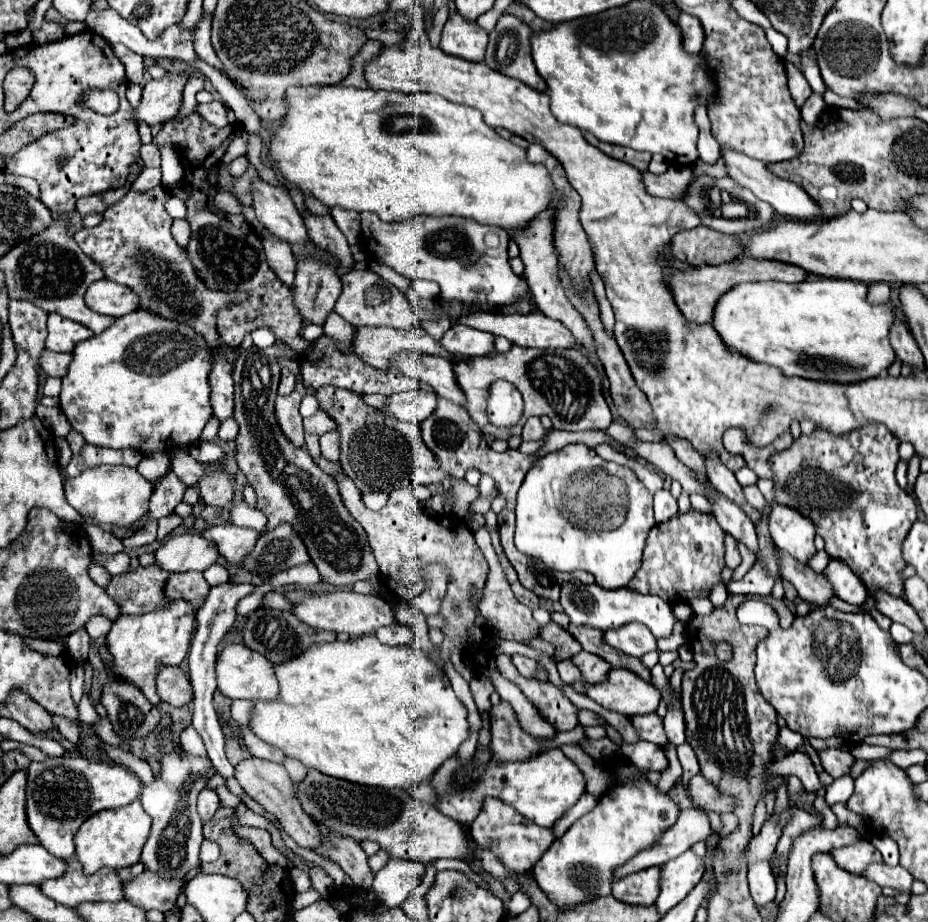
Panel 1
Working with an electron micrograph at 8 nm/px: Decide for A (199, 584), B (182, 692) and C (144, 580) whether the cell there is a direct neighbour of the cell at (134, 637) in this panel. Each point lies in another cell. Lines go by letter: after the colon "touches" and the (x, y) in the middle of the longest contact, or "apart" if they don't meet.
A: touches (184, 599)
B: touches (155, 676)
C: touches (145, 612)

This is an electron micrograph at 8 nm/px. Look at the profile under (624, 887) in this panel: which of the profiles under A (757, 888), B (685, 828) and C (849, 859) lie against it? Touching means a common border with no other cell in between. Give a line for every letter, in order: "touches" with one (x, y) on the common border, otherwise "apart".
A: apart
B: touches (636, 871)
C: apart

